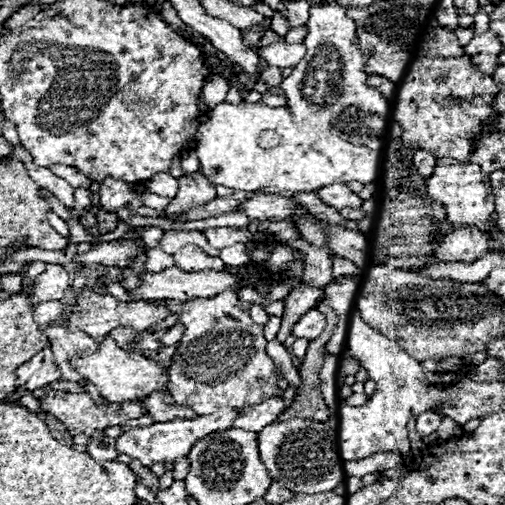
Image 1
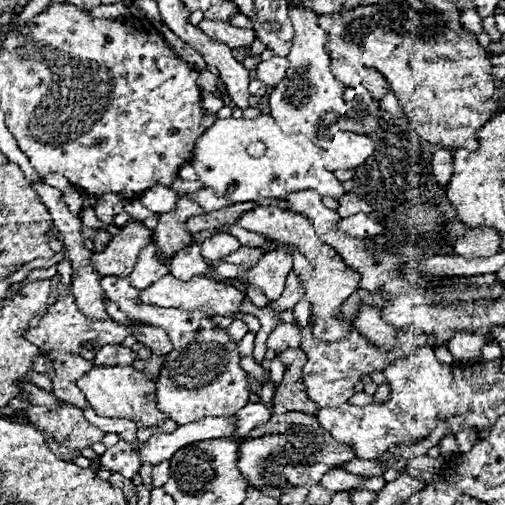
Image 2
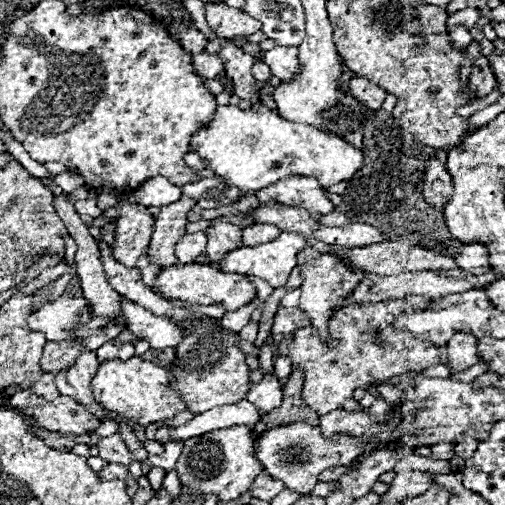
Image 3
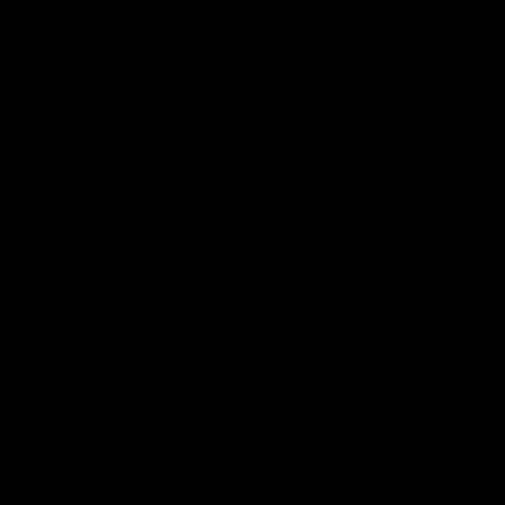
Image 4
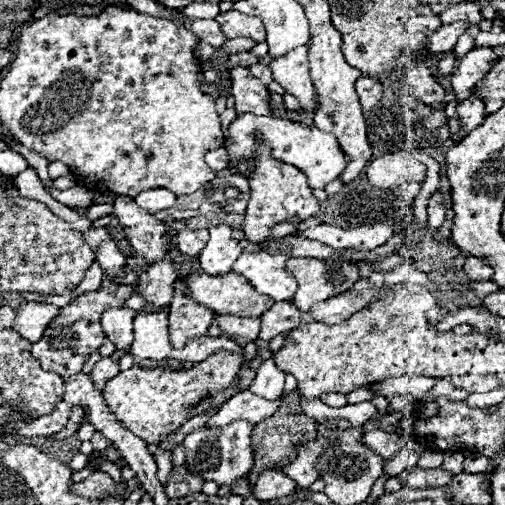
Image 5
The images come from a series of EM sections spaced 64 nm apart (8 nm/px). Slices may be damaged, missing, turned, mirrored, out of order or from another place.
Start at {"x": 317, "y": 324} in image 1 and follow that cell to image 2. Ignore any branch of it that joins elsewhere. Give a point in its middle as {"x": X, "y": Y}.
{"x": 286, "y": 336}

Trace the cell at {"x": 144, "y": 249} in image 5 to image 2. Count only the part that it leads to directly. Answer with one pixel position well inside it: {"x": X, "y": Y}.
{"x": 118, "y": 260}

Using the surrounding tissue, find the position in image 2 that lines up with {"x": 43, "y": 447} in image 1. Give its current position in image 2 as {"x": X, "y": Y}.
{"x": 43, "y": 460}

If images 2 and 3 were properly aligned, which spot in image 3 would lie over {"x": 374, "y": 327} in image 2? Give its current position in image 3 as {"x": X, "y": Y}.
{"x": 374, "y": 336}

